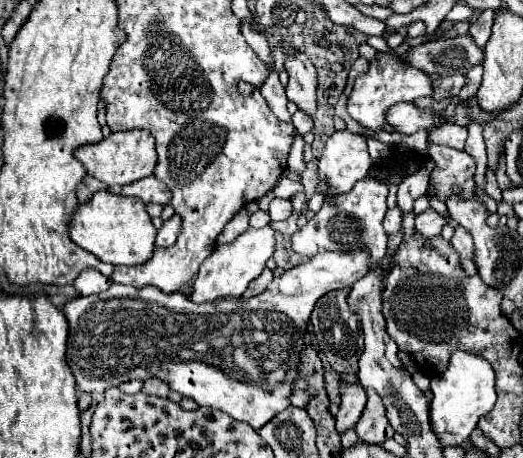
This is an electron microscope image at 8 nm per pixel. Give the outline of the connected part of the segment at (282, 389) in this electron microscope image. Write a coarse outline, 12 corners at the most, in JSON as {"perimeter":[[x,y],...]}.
{"perimeter":[[323,251],[251,299],[111,285],[63,305],[77,387],[159,377],[261,429],[291,405]]}

